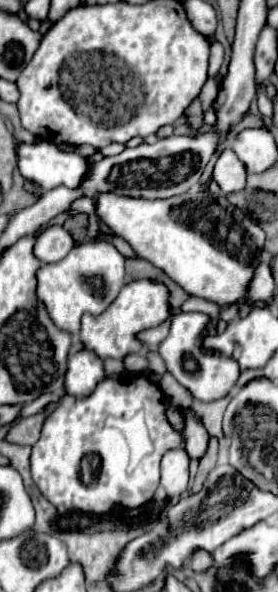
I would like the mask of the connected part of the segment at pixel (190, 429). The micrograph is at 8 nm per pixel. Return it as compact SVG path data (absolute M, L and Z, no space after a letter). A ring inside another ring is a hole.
M184 413L184 417L186 417L186 427L184 427L186 441L184 441L184 449L186 449L190 459L200 461L206 455L206 451L208 451L208 441L210 441L208 431L190 413Z

